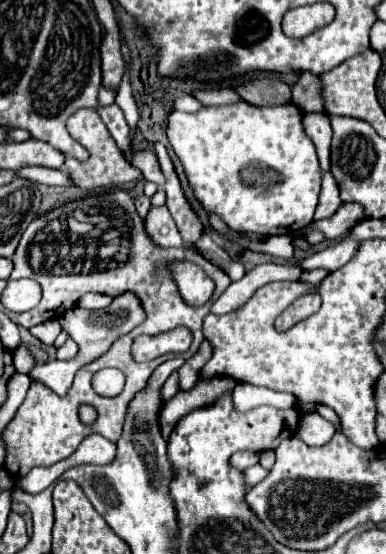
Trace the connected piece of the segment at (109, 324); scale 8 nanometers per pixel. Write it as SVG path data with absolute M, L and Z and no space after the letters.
M121 293L105 309L89 311L83 307L75 307L75 309L69 309L69 313L65 313L63 317L59 317L59 321L61 321L63 329L69 331L69 337L79 345L79 361L83 367L107 351L105 341L113 343L121 335L125 335L125 333L133 331L137 325L141 325L145 321L145 309L141 305L141 299L135 293Z

